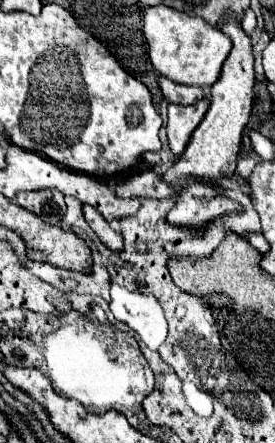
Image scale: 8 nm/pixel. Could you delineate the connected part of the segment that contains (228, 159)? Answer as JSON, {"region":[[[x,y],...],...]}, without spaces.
{"region":[[[225,18],[221,30],[231,38],[233,50],[227,56],[219,80],[211,86],[211,104],[201,120],[201,126],[193,132],[189,146],[179,156],[179,160],[163,174],[165,182],[179,186],[179,198],[173,210],[167,214],[167,222],[175,226],[203,226],[211,218],[229,214],[239,210],[237,202],[223,200],[217,190],[209,188],[207,178],[221,178],[231,176],[235,172],[235,162],[239,154],[239,144],[243,136],[243,128],[249,122],[251,102],[253,102],[253,86],[255,86],[255,70],[253,70],[253,50],[249,36],[241,30],[241,26],[233,18]]]}

